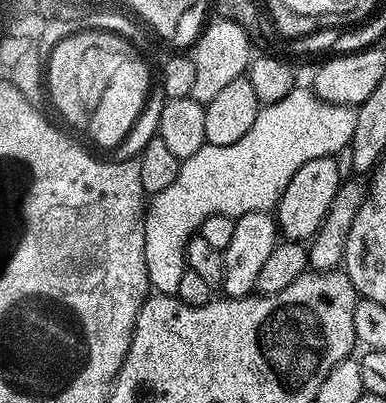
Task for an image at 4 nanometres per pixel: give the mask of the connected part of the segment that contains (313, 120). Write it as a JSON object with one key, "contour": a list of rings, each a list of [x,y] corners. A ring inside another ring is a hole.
{"contour":[[[310,88],[292,89],[285,99],[272,105],[264,105],[253,119],[253,125],[237,139],[237,143],[228,145],[201,146],[195,155],[181,161],[177,179],[165,187],[165,191],[154,194],[146,206],[144,219],[145,261],[148,265],[150,288],[159,295],[178,294],[183,282],[183,270],[188,268],[187,244],[196,236],[195,233],[210,217],[220,213],[223,217],[238,219],[247,213],[265,213],[278,206],[281,195],[293,179],[293,175],[309,159],[321,159],[346,150],[353,139],[353,127],[357,123],[356,106],[333,105],[323,101]]]}

